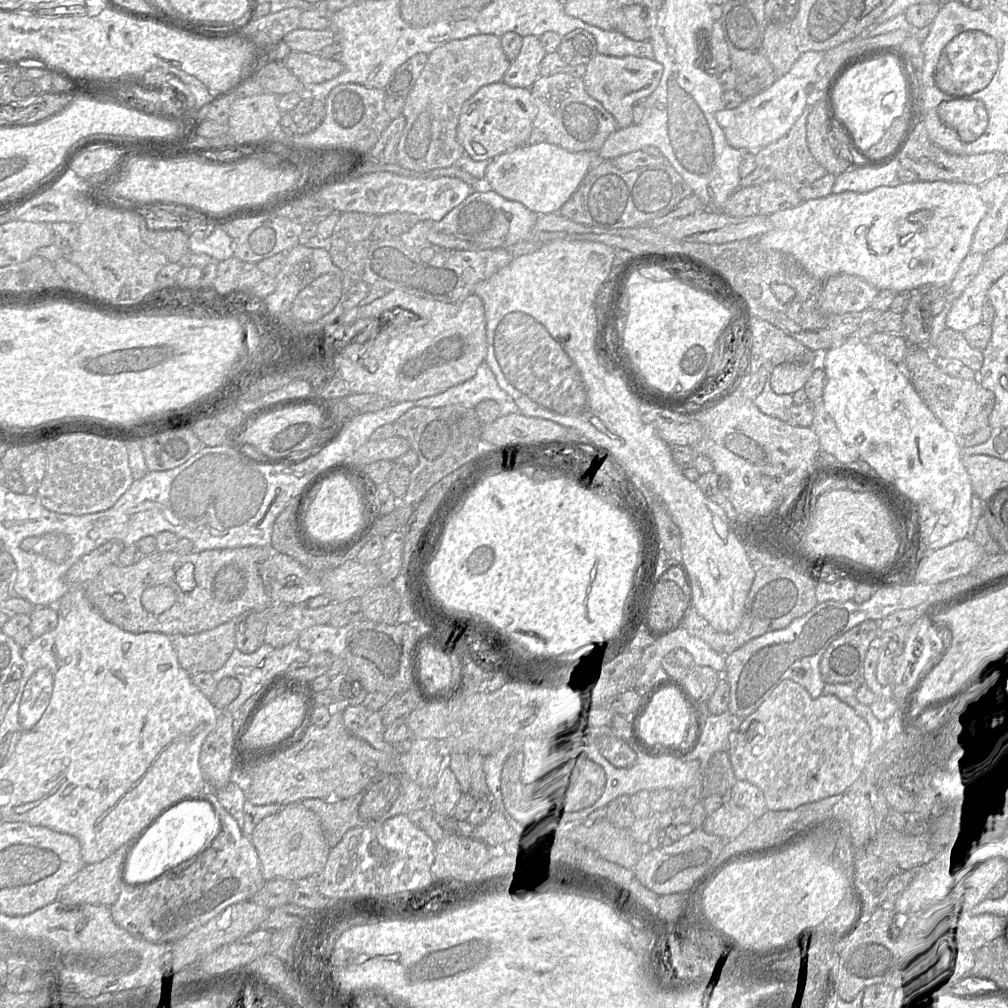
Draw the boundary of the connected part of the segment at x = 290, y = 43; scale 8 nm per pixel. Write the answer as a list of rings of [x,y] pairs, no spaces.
[[[298,28],[289,32],[280,43],[283,51],[319,53],[324,47],[336,42],[336,34],[331,29],[309,30]]]

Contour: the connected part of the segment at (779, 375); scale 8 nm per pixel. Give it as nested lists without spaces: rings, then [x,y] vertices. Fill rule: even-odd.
[[[782,363],[777,365],[770,375],[772,390],[778,395],[793,395],[805,386],[812,373],[812,364]]]

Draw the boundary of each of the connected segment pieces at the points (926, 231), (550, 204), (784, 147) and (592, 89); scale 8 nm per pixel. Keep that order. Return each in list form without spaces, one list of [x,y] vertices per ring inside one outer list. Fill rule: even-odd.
[[[915,181],[900,183],[897,186],[879,186],[865,193],[845,191],[802,201],[798,206],[775,212],[769,215],[772,226],[769,231],[757,238],[759,248],[767,252],[784,252],[794,257],[804,270],[819,281],[824,281],[838,274],[849,274],[863,278],[878,290],[893,290],[897,293],[916,291],[923,285],[949,286],[955,277],[963,259],[970,253],[974,232],[978,223],[987,211],[987,206],[982,199],[978,185],[956,181]]]
[[[539,141],[516,147],[490,160],[485,179],[502,197],[523,204],[537,215],[544,215],[558,213],[590,169],[592,153],[570,152],[547,141]]]
[[[807,105],[802,115],[785,136],[762,149],[754,151],[759,168],[767,168],[773,173],[774,179],[788,184],[795,190],[799,190],[827,174],[827,170],[815,160],[807,145],[806,123],[811,110],[812,105]]]
[[[597,53],[587,64],[582,77],[587,93],[600,102],[613,115],[618,128],[627,128],[633,124],[633,105],[645,100],[657,88],[664,68],[653,59],[633,55],[615,57]]]

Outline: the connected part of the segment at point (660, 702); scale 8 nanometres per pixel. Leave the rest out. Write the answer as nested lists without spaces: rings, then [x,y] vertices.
[[[665,687],[654,693],[634,721],[636,741],[643,749],[673,747],[683,739],[689,720],[687,707],[673,687]]]

